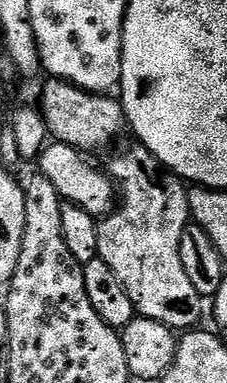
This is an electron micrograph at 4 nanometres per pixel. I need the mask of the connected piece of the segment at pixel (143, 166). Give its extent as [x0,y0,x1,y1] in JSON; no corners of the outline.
[97,145,205,333]

